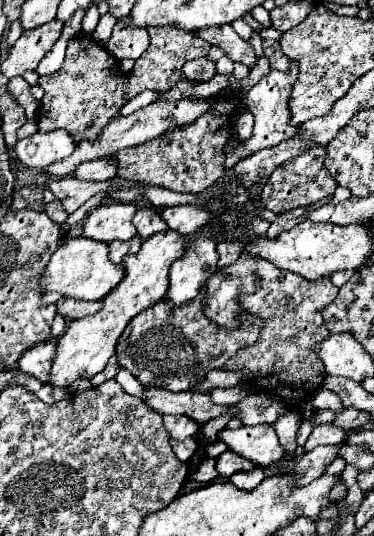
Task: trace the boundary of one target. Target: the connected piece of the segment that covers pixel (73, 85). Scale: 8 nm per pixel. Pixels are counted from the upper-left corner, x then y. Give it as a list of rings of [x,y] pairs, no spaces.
[[[174,25],[164,27],[148,27],[150,33],[150,47],[148,57],[140,57],[134,63],[134,69],[124,73],[118,71],[118,61],[108,53],[96,39],[86,37],[84,33],[74,35],[68,41],[66,61],[64,67],[48,77],[40,77],[38,85],[44,89],[44,97],[40,101],[38,117],[38,133],[50,133],[56,129],[64,129],[72,135],[76,143],[80,141],[98,141],[104,127],[120,115],[120,109],[138,93],[146,89],[154,91],[168,91],[172,89],[182,77],[182,65],[188,59],[204,57],[210,45],[196,37],[192,31],[176,29]]]

